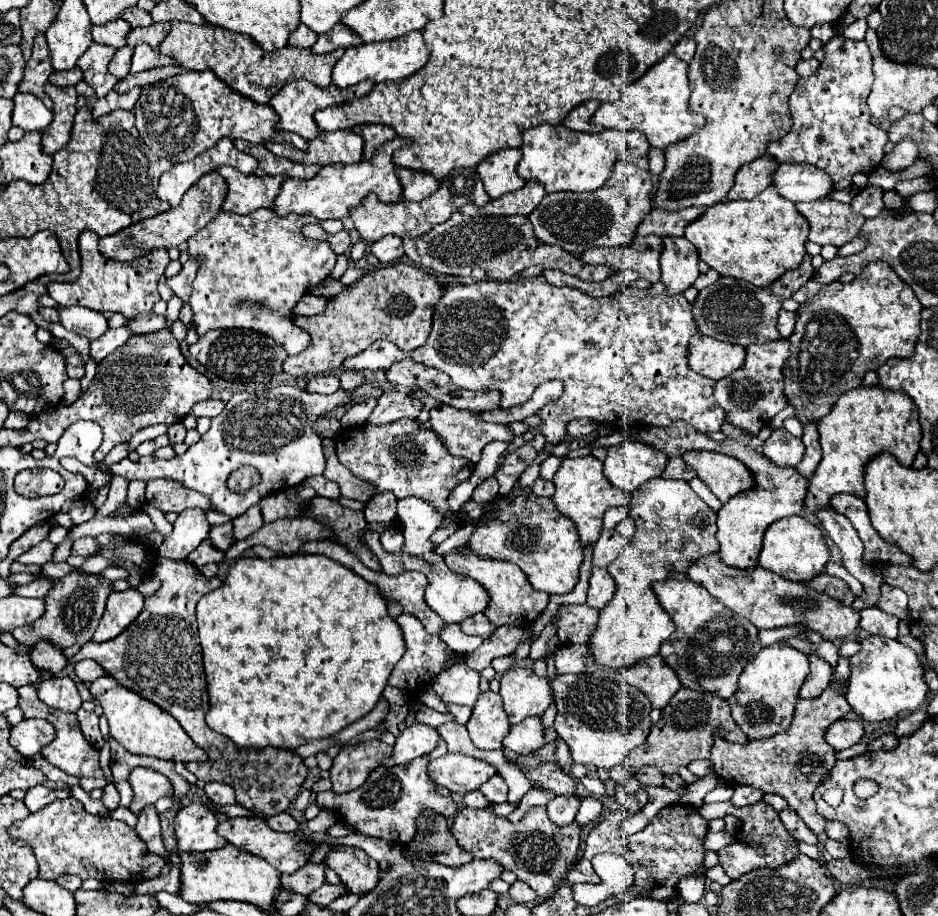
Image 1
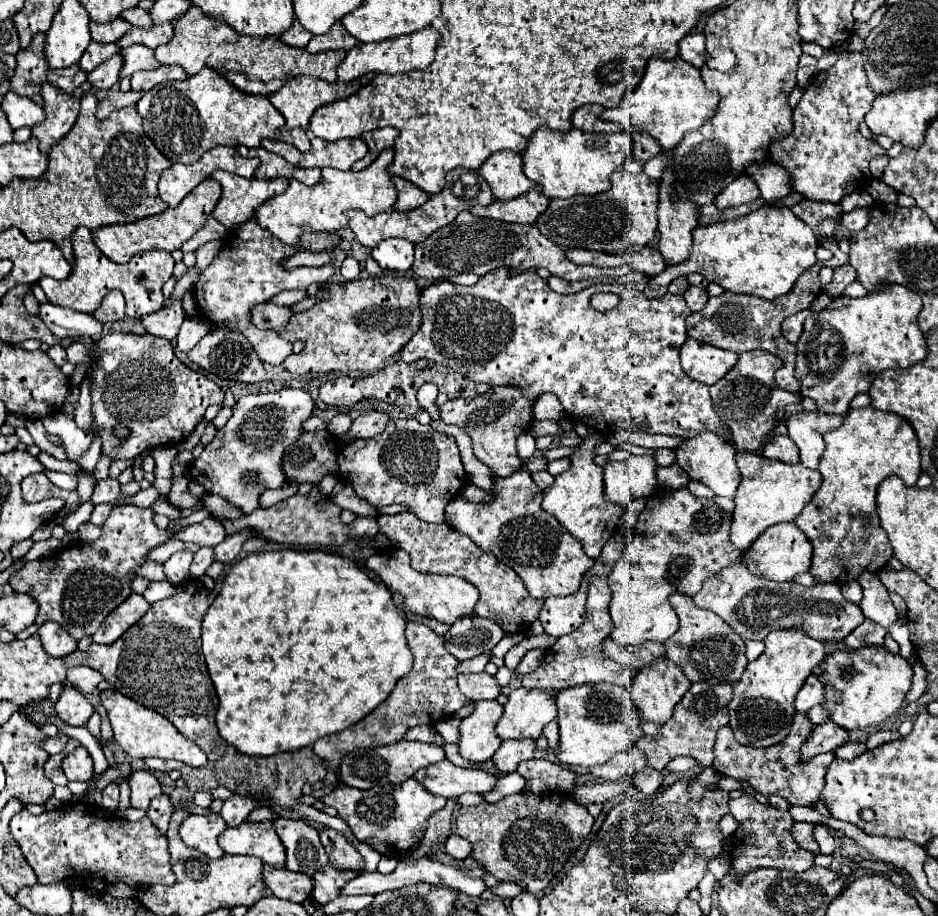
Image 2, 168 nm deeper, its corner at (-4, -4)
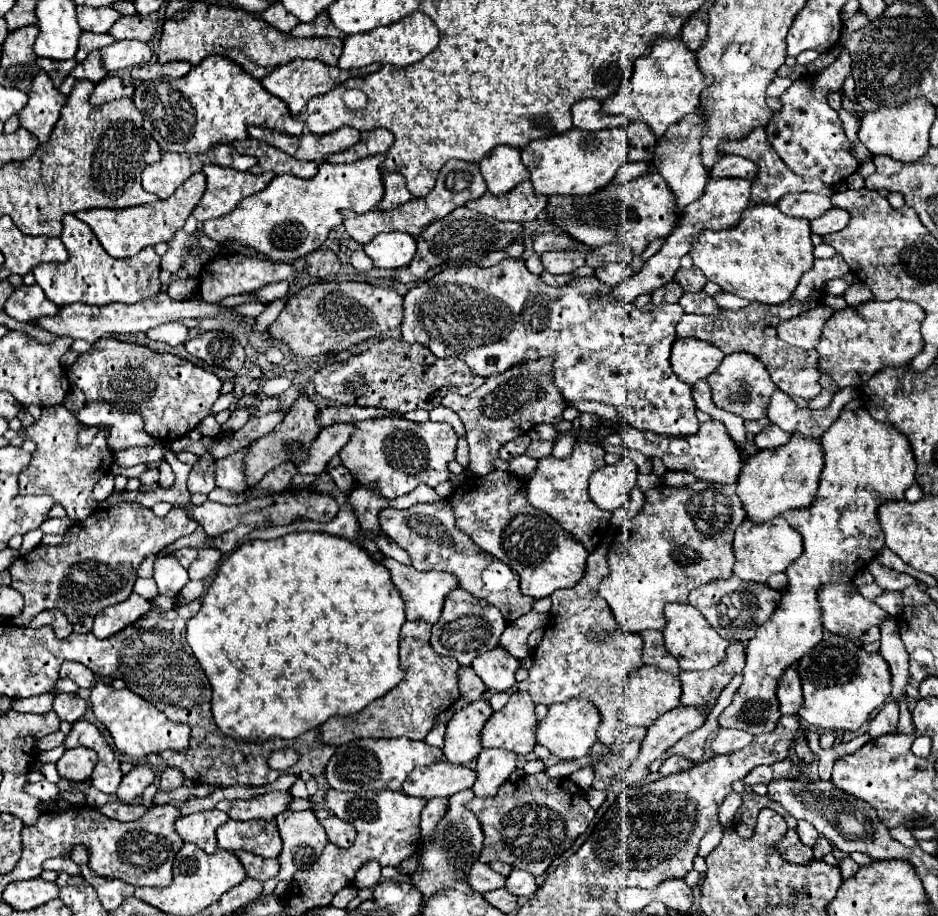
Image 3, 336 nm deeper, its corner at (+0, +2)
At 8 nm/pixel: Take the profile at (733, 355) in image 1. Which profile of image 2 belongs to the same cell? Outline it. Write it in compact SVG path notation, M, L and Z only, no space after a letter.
M688 338L680 348L680 364L682 370L692 378L706 386L718 382L734 364L738 354L708 346L704 342L696 342Z

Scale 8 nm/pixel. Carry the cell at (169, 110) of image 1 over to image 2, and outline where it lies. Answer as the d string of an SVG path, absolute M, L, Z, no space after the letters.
M202 68L196 76L182 82L162 82L154 86L138 100L138 112L144 118L144 132L148 138L170 162L180 164L196 162L214 146L244 144L248 148L258 148L264 138L280 140L286 124L284 116L266 96L252 96L236 90L212 68Z

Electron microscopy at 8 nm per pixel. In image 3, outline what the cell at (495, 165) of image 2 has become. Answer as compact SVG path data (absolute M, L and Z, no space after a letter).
M496 146L482 162L480 172L490 194L506 194L516 184L530 178L530 172L520 160L520 150L512 146Z

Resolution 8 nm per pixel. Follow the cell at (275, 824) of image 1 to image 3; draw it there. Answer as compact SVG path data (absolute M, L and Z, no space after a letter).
M312 810L282 812L276 818L276 826L284 842L282 854L278 856L282 866L278 880L290 882L294 872L312 868L328 844L328 838Z

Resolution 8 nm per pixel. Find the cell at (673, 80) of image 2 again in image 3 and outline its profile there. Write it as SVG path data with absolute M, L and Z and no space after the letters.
M658 40L648 56L640 56L634 74L618 88L614 96L602 102L604 112L626 116L630 122L642 120L650 126L652 134L660 138L670 124L680 122L686 114L696 112L700 92L710 86L710 78L698 70L696 56L682 40Z

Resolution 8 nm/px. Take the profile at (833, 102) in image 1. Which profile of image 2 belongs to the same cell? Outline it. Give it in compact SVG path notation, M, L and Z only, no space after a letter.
M848 52L830 70L812 76L792 114L792 134L770 146L772 160L788 170L796 192L810 200L840 202L846 194L870 182L868 162L878 154L886 154L886 150L862 138L858 124L872 108L874 98L864 78L864 60L860 52Z

